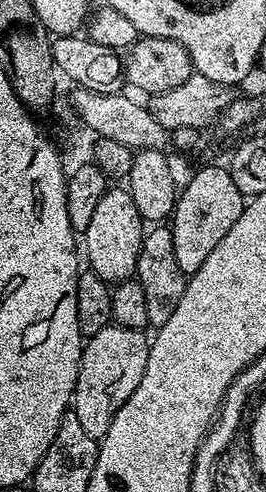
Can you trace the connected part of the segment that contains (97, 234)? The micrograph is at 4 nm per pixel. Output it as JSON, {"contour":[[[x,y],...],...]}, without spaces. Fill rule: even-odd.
{"contour":[[[108,188],[105,196],[101,196],[101,200],[97,203],[97,209],[93,211],[93,217],[89,220],[89,228],[82,235],[81,242],[87,245],[87,258],[85,254],[85,262],[89,265],[90,273],[99,277],[102,282],[108,284],[118,284],[128,281],[134,275],[135,265],[137,264],[137,256],[141,252],[141,240],[145,233],[145,223],[143,218],[137,212],[137,204],[133,204],[133,196],[125,188]]]}

